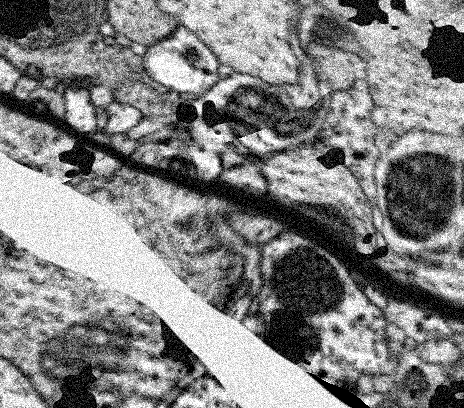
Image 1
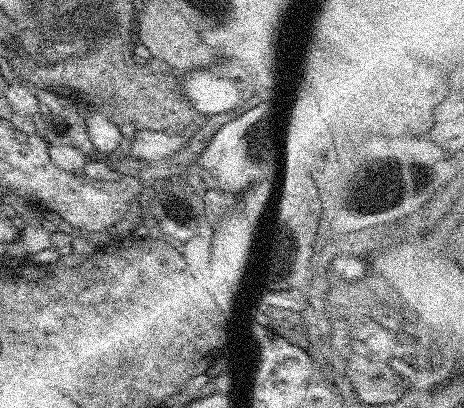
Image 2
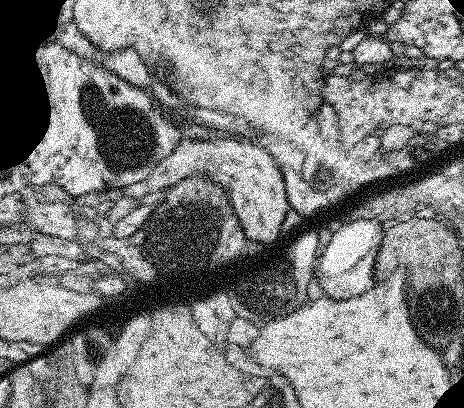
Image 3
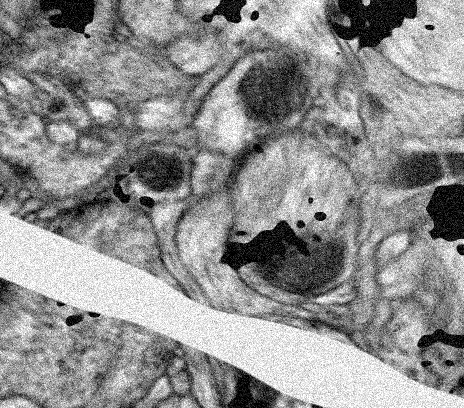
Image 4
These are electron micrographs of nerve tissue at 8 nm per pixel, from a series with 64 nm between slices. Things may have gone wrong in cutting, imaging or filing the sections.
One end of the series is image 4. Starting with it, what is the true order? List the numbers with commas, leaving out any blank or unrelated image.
4, 2, 3, 1

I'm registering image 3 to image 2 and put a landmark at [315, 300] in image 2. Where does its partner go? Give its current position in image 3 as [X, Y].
[105, 244]

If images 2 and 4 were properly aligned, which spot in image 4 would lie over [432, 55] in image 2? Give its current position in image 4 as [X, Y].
[456, 83]

